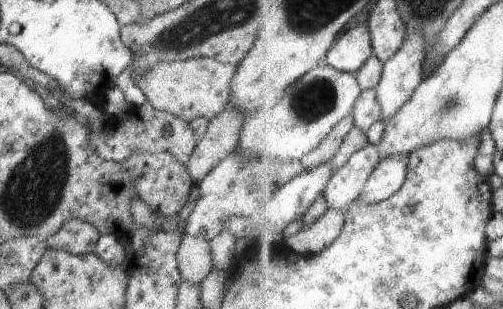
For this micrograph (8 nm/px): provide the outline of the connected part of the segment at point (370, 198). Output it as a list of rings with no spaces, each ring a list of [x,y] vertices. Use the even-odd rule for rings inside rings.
[[[391,156],[383,160],[366,183],[361,196],[353,202],[353,206],[355,204],[381,204],[395,196],[405,184],[409,164],[410,158],[401,158],[401,156],[399,158]]]

